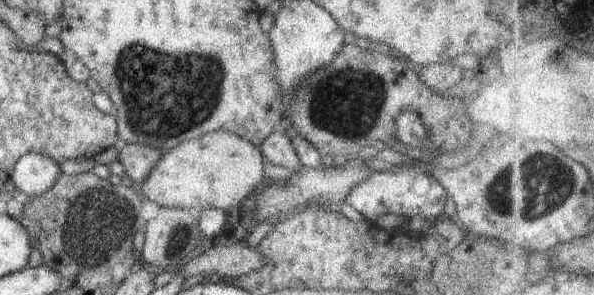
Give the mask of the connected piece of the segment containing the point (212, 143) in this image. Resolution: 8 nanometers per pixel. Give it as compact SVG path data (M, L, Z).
M228 131L207 133L191 141L181 143L162 155L161 159L151 169L149 177L143 179L136 188L145 201L153 201L161 208L180 208L200 212L201 210L219 209L225 211L241 205L247 195L260 188L264 181L263 154L258 146L242 137Z

